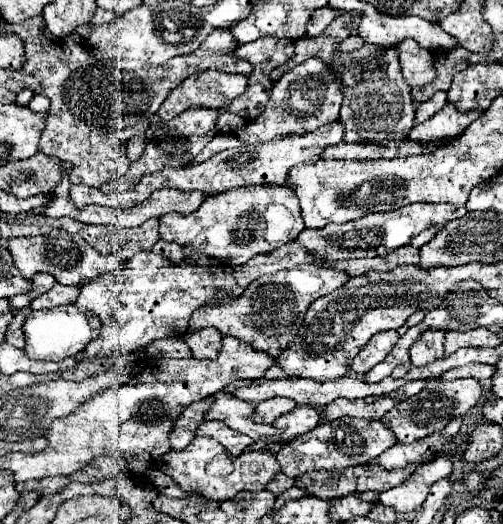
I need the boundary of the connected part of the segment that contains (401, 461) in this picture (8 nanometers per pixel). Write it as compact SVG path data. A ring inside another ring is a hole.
M457 416L457 418L449 420L449 424L439 432L433 432L433 434L421 438L421 440L411 442L411 444L395 444L393 448L389 448L381 456L377 456L373 462L383 466L385 470L405 468L409 462L421 460L423 456L427 456L427 454L431 454L435 450L441 450L447 442L451 442L459 434L461 422L463 422L463 418Z

